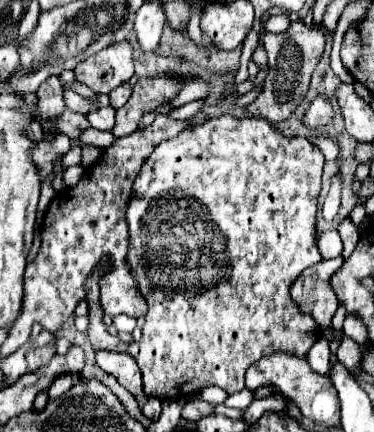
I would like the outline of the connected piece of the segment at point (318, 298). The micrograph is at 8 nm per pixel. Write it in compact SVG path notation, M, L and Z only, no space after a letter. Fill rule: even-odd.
M341 256L333 260L323 260L315 266L305 268L303 274L295 280L295 284L291 284L291 298L299 304L301 312L315 316L315 322L321 326L321 332L329 328L331 318L339 308L337 296L329 286L329 278L337 268L341 268L341 264ZM325 314L327 318L321 318Z

